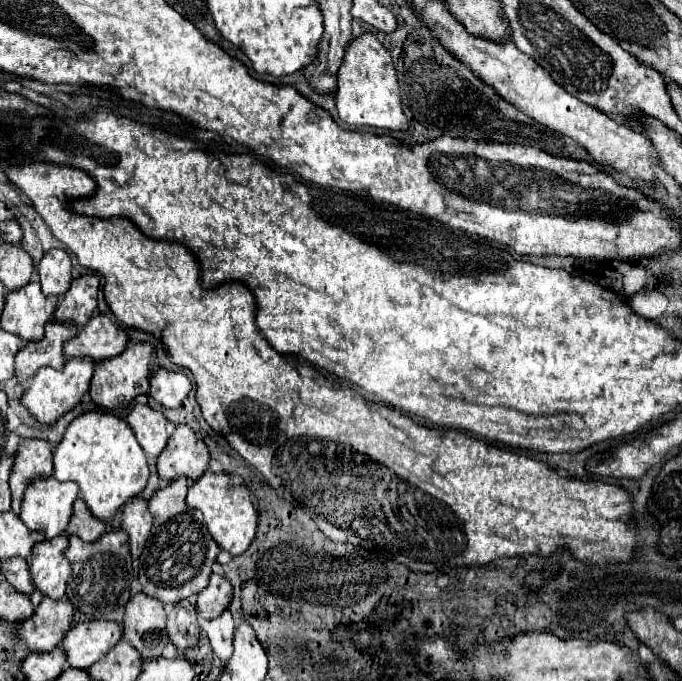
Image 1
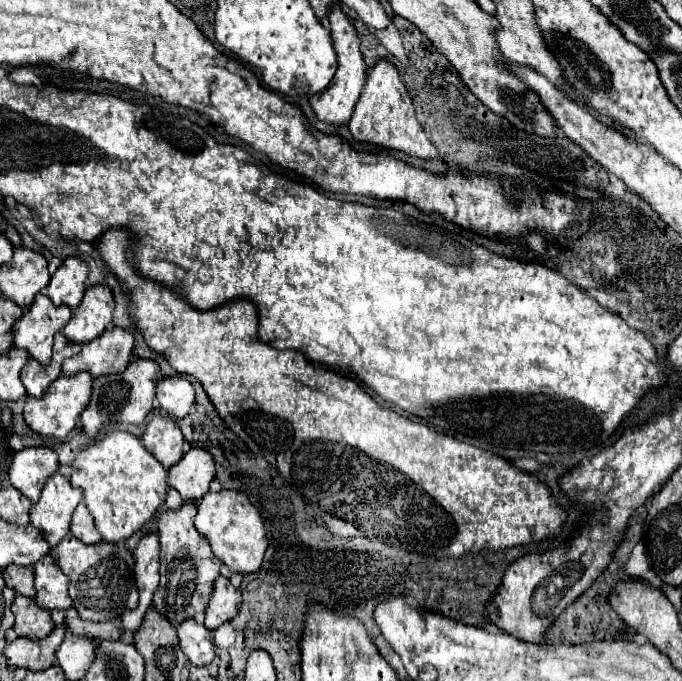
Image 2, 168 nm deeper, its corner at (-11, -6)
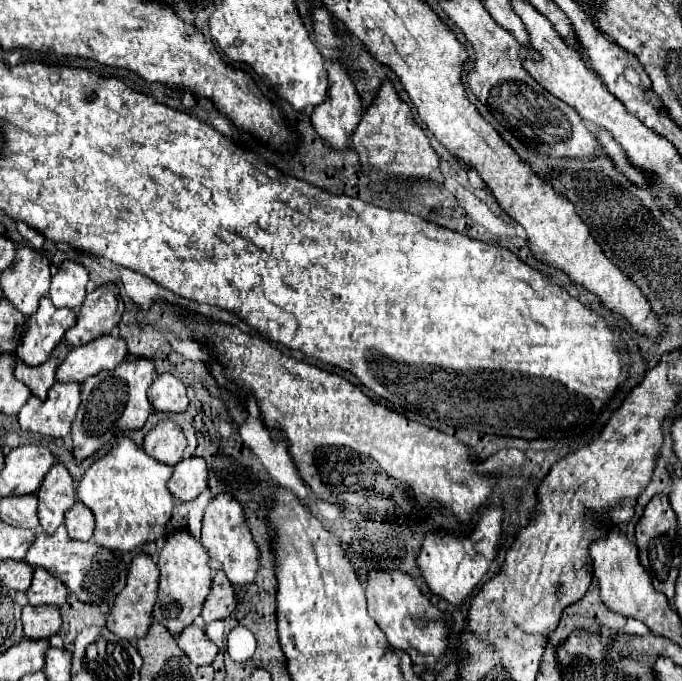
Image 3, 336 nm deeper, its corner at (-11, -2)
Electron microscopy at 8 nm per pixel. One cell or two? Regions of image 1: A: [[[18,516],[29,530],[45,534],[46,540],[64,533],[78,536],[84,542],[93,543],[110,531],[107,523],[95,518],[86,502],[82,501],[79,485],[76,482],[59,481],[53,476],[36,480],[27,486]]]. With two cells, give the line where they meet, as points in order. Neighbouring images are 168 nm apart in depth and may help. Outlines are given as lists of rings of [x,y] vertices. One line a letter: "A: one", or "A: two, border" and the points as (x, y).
A: two, border (79, 497), (72, 503), (72, 515), (64, 533)

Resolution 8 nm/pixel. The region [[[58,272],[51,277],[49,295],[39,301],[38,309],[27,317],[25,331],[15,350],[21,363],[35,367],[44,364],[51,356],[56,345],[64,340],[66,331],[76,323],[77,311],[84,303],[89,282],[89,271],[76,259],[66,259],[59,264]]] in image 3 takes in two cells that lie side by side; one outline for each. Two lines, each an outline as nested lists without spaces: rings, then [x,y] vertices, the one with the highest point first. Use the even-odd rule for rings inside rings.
[[[66,259],[59,264],[58,272],[51,277],[49,299],[56,308],[79,311],[84,303],[89,282],[89,271],[76,259]]]
[[[48,296],[43,297],[36,312],[27,317],[25,331],[15,350],[17,359],[32,367],[44,364],[76,319],[75,310],[56,308]]]

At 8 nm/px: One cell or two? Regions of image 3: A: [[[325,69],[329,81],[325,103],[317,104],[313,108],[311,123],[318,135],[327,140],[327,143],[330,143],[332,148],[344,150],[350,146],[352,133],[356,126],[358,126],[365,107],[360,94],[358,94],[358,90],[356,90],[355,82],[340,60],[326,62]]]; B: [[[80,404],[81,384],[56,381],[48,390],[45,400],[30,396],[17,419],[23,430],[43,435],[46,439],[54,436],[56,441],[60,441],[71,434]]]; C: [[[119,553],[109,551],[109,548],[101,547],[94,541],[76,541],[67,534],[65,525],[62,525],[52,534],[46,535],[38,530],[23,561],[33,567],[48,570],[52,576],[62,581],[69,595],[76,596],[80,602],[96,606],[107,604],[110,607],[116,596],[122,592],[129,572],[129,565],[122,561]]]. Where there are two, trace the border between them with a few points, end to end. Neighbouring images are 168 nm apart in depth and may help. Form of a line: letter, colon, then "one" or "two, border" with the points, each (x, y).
A: one
B: one
C: one

